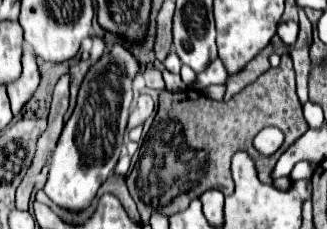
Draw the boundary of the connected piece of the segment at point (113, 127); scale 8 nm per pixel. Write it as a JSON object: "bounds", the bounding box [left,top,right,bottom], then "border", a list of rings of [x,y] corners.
{"bounds":[44,43,140,211],"border":[[[114,43],[108,55],[102,55],[88,69],[72,117],[64,123],[58,145],[52,153],[48,181],[44,185],[46,195],[60,207],[70,211],[82,211],[96,197],[98,187],[114,171],[124,143],[124,131],[128,123],[128,111],[132,103],[132,81],[140,69],[138,59],[120,43]]]}

